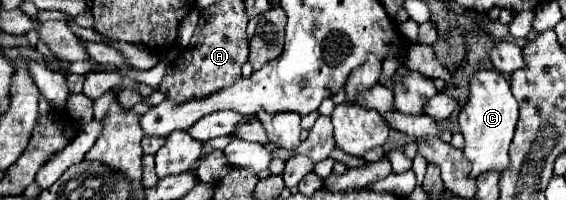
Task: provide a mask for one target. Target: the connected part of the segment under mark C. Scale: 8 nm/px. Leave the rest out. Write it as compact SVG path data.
M482 70L470 82L470 98L460 110L458 122L464 136L464 158L472 164L472 178L478 178L484 172L504 172L510 164L508 148L514 136L518 120L518 102L510 92L510 84L496 70Z

